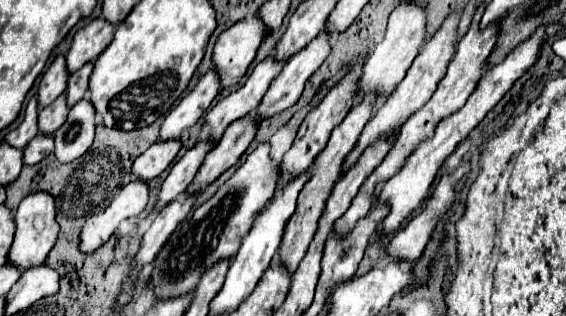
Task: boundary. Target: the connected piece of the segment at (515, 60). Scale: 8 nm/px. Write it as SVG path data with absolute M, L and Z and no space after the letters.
M539 26L531 38L527 38L525 42L521 42L519 46L515 46L499 64L493 64L491 68L487 68L487 72L483 74L477 90L469 96L469 102L465 102L465 106L461 110L457 110L457 114L451 114L449 118L443 118L437 126L435 126L435 134L427 140L421 142L421 146L417 146L417 150L405 160L405 164L401 166L401 170L389 178L379 194L379 202L387 202L391 206L389 216L383 220L383 232L393 232L401 226L401 222L421 206L421 202L429 196L429 188L431 182L437 174L437 170L441 168L443 160L455 150L455 146L465 140L469 136L469 132L487 116L489 110L495 108L495 104L511 90L511 86L537 62L539 54L541 54L541 44L545 38L545 26Z

